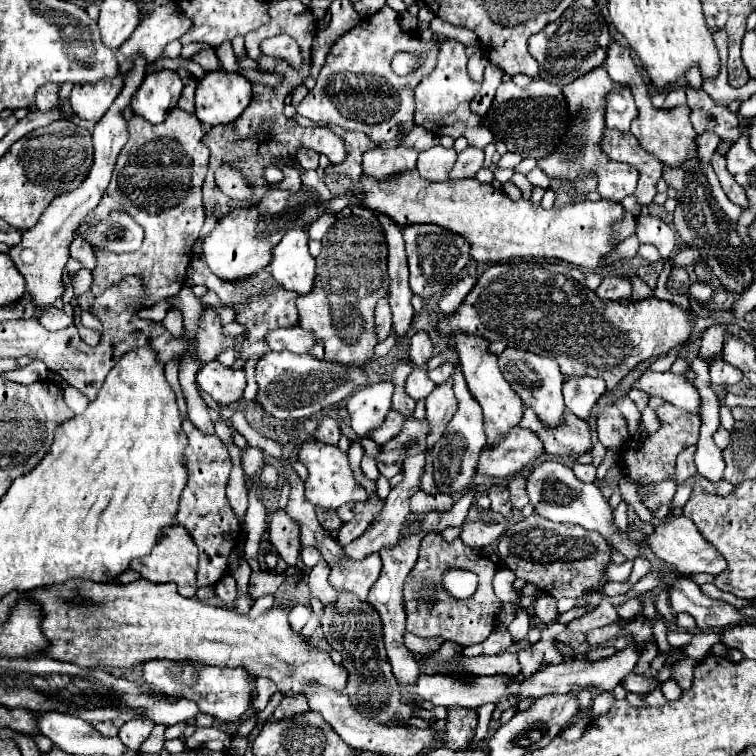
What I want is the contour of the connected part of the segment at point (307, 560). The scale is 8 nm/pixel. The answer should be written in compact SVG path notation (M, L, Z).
M302 548L302 562L308 566L308 568L314 568L320 560L322 560L322 554L316 550L316 548Z

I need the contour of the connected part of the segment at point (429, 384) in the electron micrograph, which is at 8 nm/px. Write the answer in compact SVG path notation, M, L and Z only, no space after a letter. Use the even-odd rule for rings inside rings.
M414 368L414 372L406 380L406 392L410 392L410 396L414 400L428 398L428 394L434 390L434 386L436 384L428 378L428 372L424 368Z

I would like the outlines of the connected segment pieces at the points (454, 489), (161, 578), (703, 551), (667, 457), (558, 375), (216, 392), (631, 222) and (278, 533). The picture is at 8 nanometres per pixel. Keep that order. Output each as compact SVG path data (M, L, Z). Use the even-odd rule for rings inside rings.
M454 370L454 392L458 398L458 412L448 422L442 438L432 448L432 468L434 468L434 484L442 494L464 494L474 486L476 466L480 450L486 446L486 434L482 426L482 408L470 396L466 388L466 380L462 380L462 370Z
M174 524L174 528L170 528L170 532L166 532L166 540L162 540L162 544L154 546L148 556L138 558L132 564L132 570L140 572L142 578L146 578L154 584L176 582L178 592L182 592L182 596L190 596L190 598L196 592L196 568L198 568L198 548L196 548L194 540L190 538L190 534L186 532L186 528L180 528L178 524Z
M684 516L672 518L666 524L656 526L656 532L648 540L650 540L650 548L654 548L656 556L666 560L668 564L676 566L680 572L686 572L686 574L700 574L700 572L704 572L704 574L718 576L720 572L726 570L724 556L716 550L716 546L712 546L704 536L700 536L700 532L694 526L694 522L690 522Z
M662 404L658 408L658 416L662 420L662 428L640 440L640 442L634 442L632 448L628 448L624 454L622 454L622 462L632 468L632 480L636 484L656 484L656 482L662 482L668 478L668 472L666 468L668 466L674 466L676 464L676 456L688 448L688 446L694 446L698 442L698 430L700 430L700 416L690 416L688 412L682 412L680 408L674 408L672 404Z
M508 348L498 358L500 358L502 374L506 376L506 382L510 382L514 392L522 398L522 404L532 408L536 412L538 420L546 428L558 428L564 420L564 400L562 400L564 376L558 368L558 362L554 358L534 356L526 350L518 350L518 348Z
M216 360L214 364L206 364L198 370L196 384L218 404L230 406L242 400L246 388L246 374L242 368L228 368Z
M626 212L624 220L620 220L620 222L616 224L616 236L618 236L620 240L624 240L624 238L632 236L634 230L636 230L636 218L632 216L632 212Z
M274 512L268 528L270 544L276 548L278 556L288 564L294 566L300 554L300 534L298 524L286 512Z

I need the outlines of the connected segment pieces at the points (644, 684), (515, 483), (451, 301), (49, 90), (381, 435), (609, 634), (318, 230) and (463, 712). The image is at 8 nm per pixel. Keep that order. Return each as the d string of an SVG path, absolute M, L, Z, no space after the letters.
M630 674L626 676L626 682L624 682L624 688L628 692L634 692L634 694L646 694L650 690L656 690L660 688L662 682L656 680L656 678L650 678L650 676L638 676L638 674Z
M514 476L514 480L510 480L508 484L508 490L510 490L510 500L514 510L522 510L530 502L526 492L526 476Z
M466 276L466 278L462 278L456 286L452 286L450 292L440 298L440 308L442 308L442 312L454 314L454 312L460 308L460 304L464 302L466 292L470 292L470 290L474 288L476 280L478 280L476 276Z
M46 84L46 86L38 88L38 92L36 92L36 106L38 106L38 110L46 110L46 108L50 108L50 106L60 102L58 88L60 88L58 84Z
M390 410L388 416L386 416L386 424L382 424L382 428L378 428L378 432L374 432L372 440L378 442L378 444L390 442L402 430L402 426L404 426L406 420L408 420L408 416L402 416L400 412Z
M604 626L604 628L598 628L598 630L590 630L588 634L586 634L586 638L588 638L588 642L592 644L592 646L600 646L600 644L606 644L606 642L610 642L614 636L618 636L622 632L622 628L620 626Z
M334 212L322 214L322 216L320 216L316 222L312 222L312 226L308 228L308 236L314 238L314 240L320 240L320 238L328 232L328 228L334 224L334 220L336 220L336 214L334 214Z
M450 708L446 720L448 720L448 724L442 734L444 744L452 750L468 748L474 738L474 730L476 730L476 710Z

